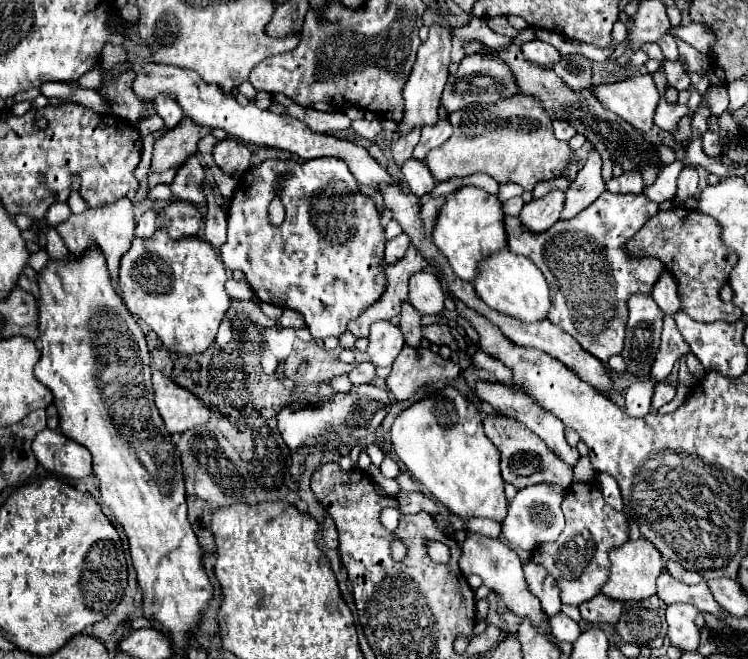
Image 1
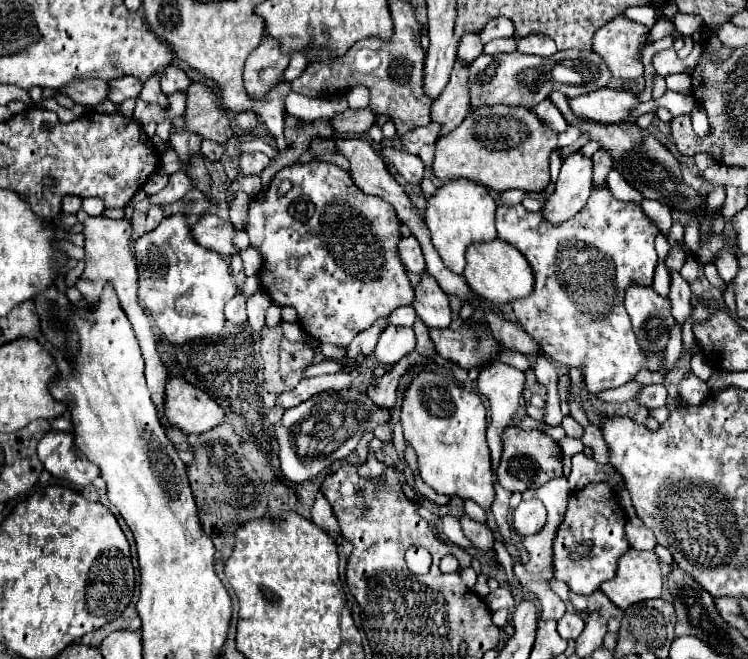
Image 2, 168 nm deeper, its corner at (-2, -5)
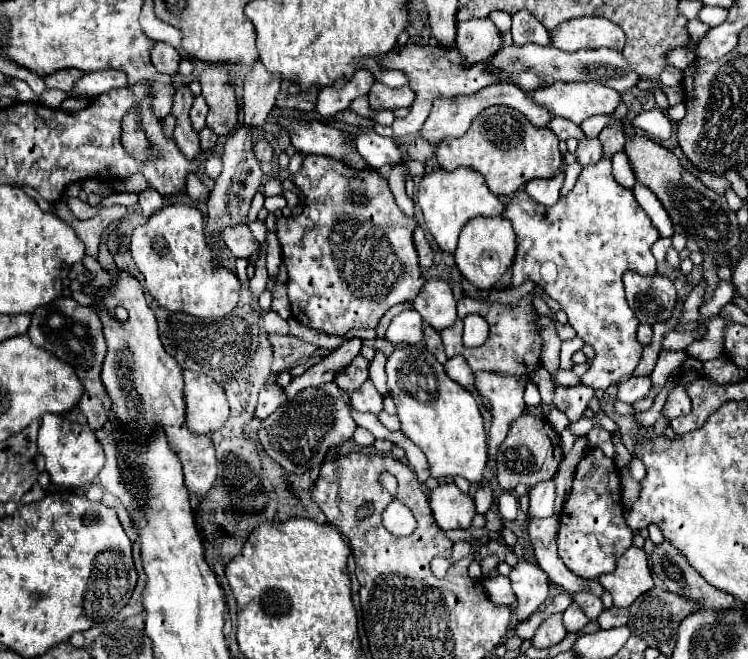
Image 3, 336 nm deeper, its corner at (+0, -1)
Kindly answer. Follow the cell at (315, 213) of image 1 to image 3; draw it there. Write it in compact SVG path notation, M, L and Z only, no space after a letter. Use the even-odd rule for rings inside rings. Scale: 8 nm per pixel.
M309 154L303 158L303 168L297 174L291 174L291 180L305 194L305 208L301 214L277 218L275 234L287 268L287 294L293 318L303 326L329 336L345 336L355 328L377 328L379 320L391 306L413 302L425 282L419 272L417 252L411 238L417 222L397 208L387 178L377 170L369 170L369 174L353 174L353 170L341 166L333 158Z

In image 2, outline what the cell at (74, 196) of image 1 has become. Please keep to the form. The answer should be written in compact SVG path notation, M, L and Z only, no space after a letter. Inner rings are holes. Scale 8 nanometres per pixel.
M101 198L83 199L82 208L85 208L85 212L87 212L89 216L99 216L99 214L105 210L105 206L103 206L103 200L101 200Z

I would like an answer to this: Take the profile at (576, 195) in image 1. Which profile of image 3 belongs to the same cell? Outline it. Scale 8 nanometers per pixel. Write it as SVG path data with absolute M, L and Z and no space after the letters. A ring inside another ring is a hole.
M615 122L607 128L603 128L603 132L599 134L599 142L603 144L603 154L607 158L613 158L613 154L623 150L625 144L625 132L621 130L621 126Z

